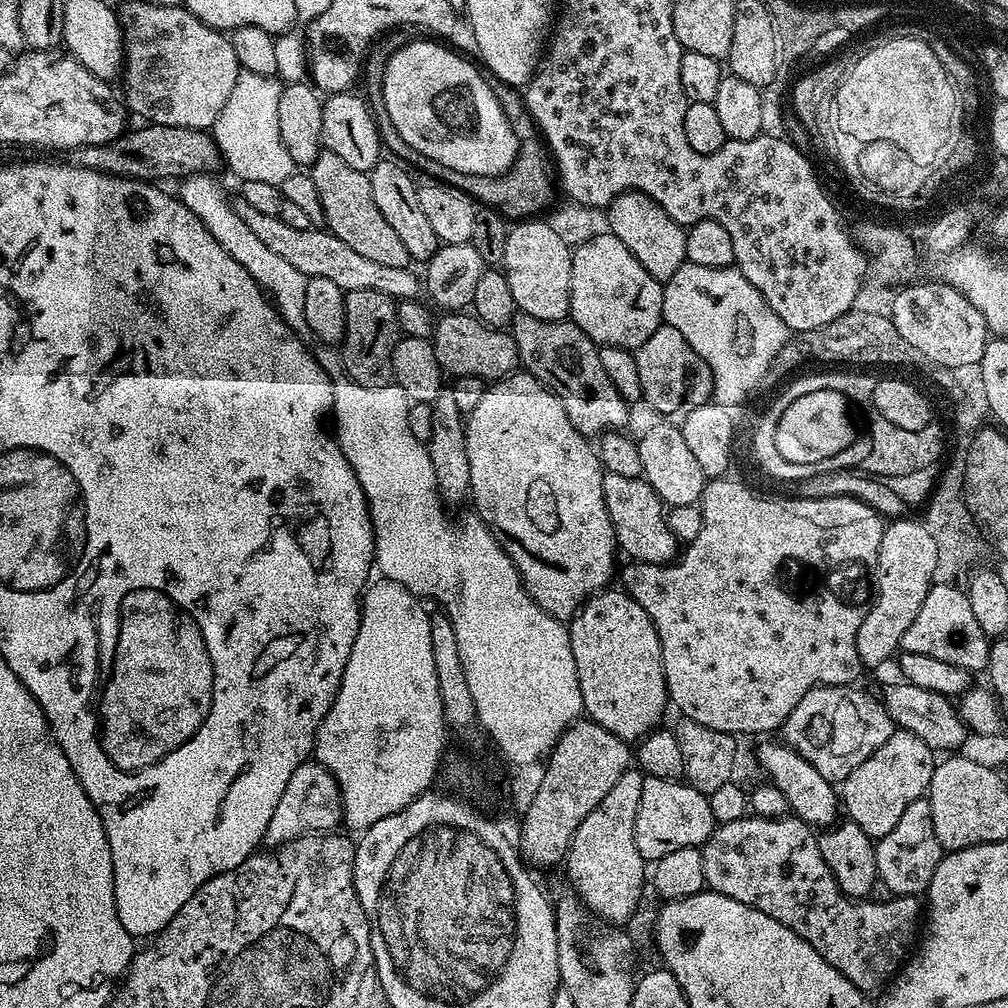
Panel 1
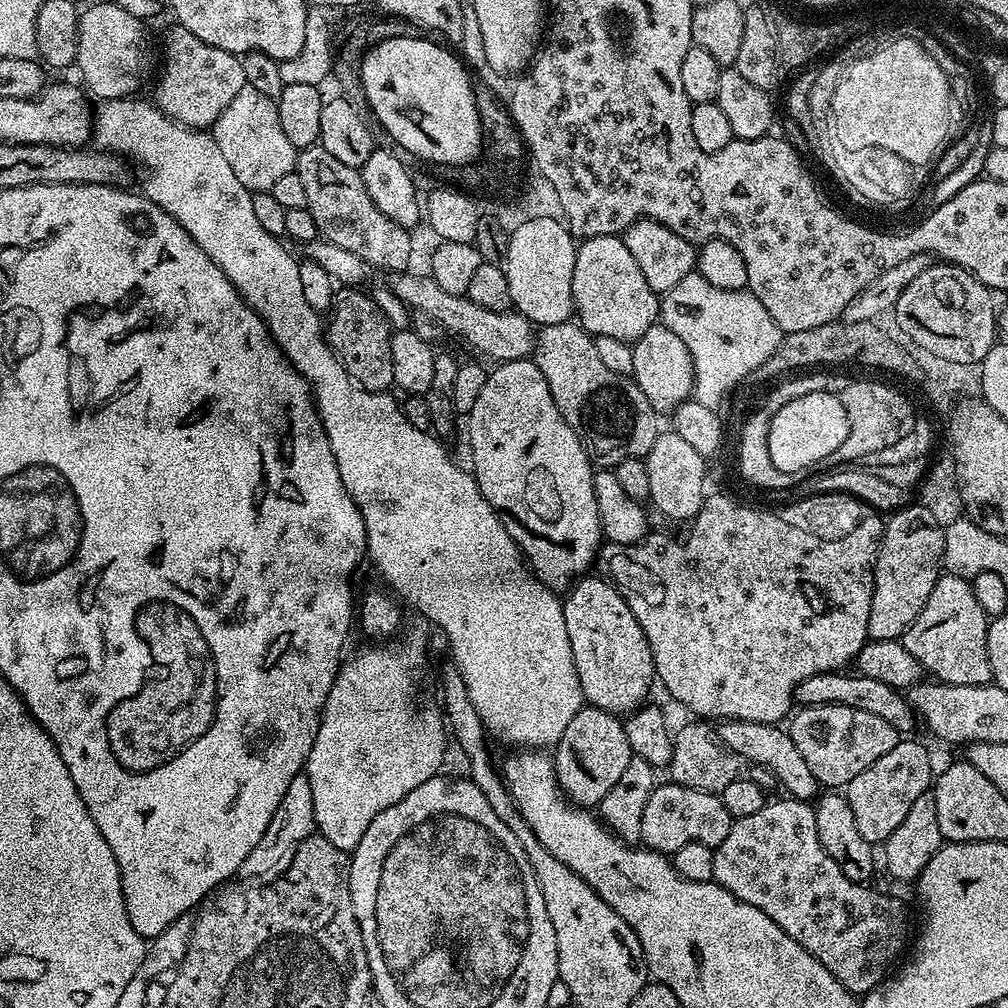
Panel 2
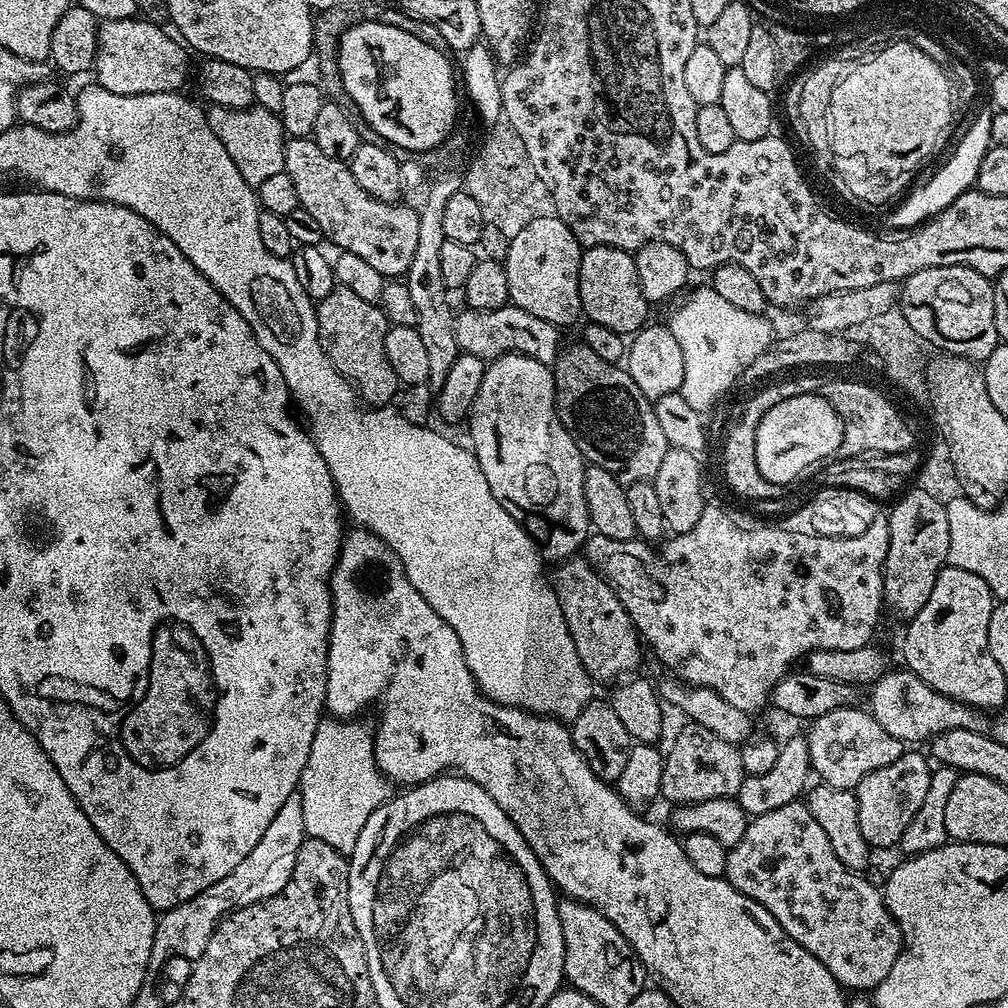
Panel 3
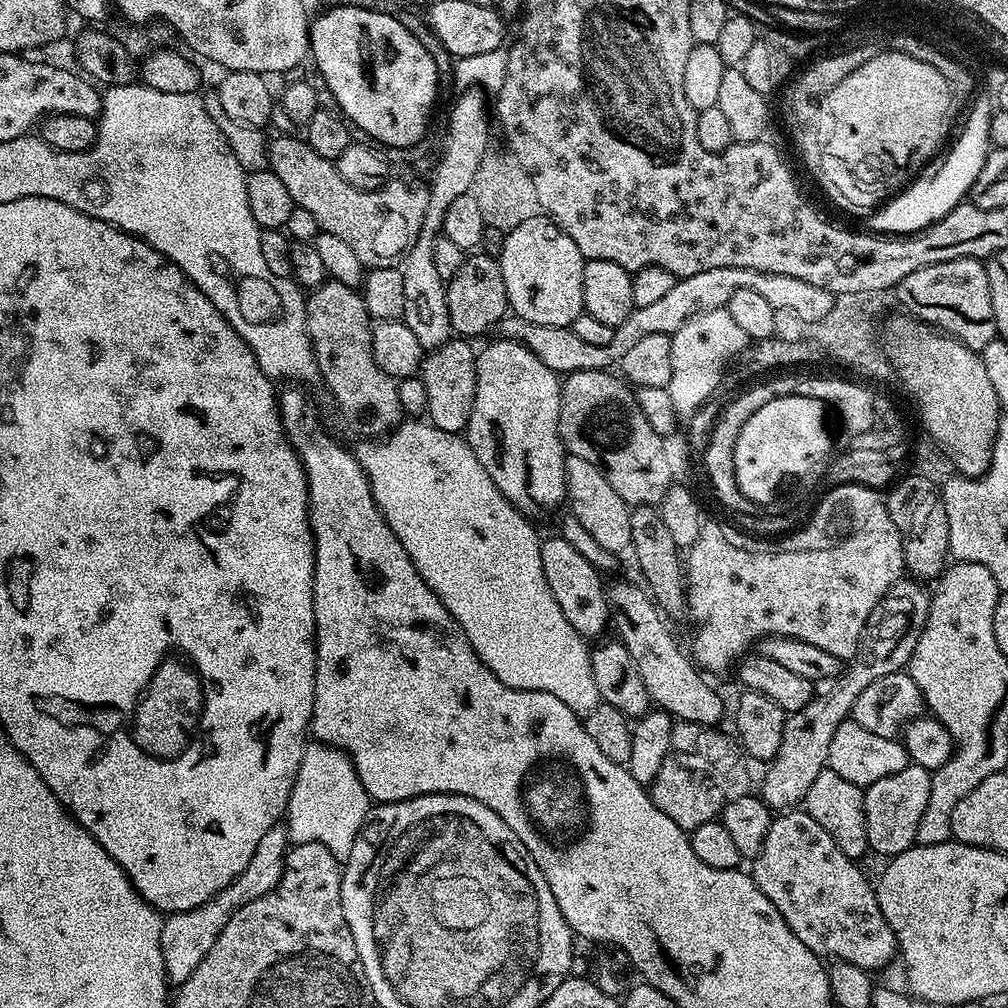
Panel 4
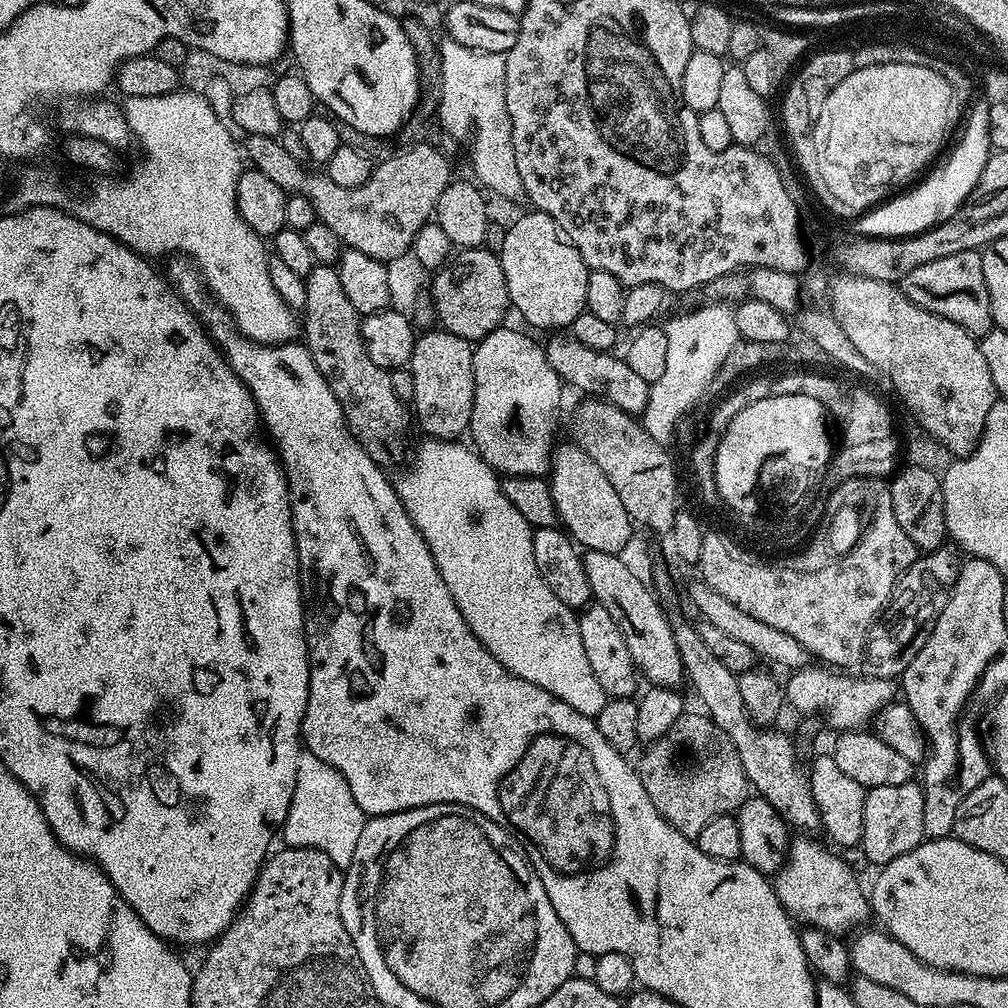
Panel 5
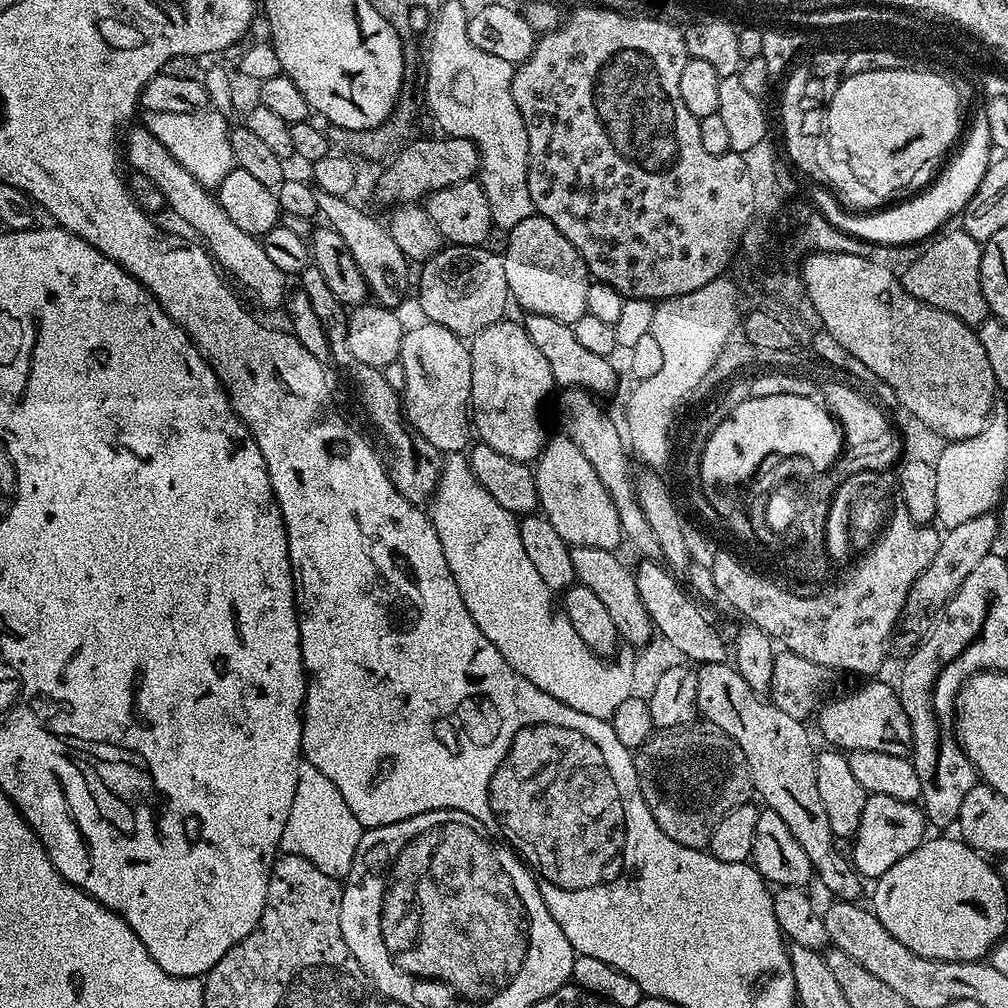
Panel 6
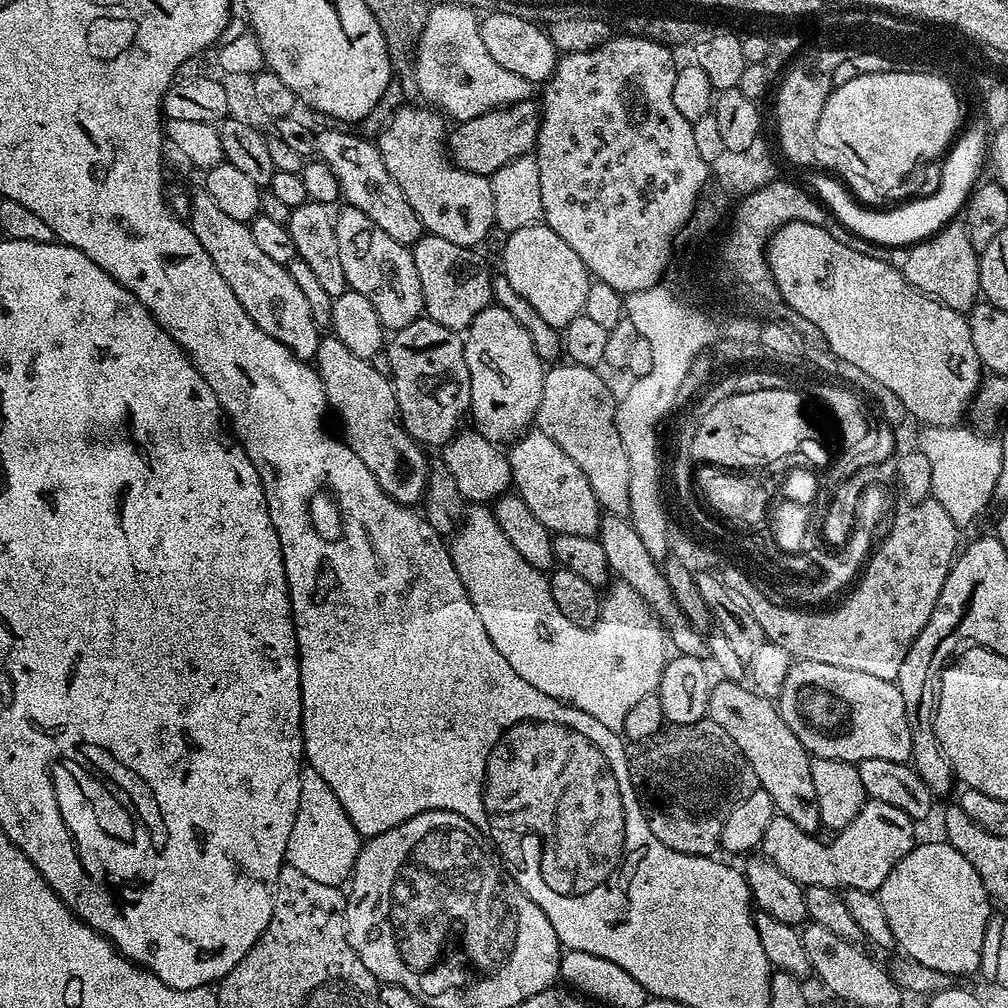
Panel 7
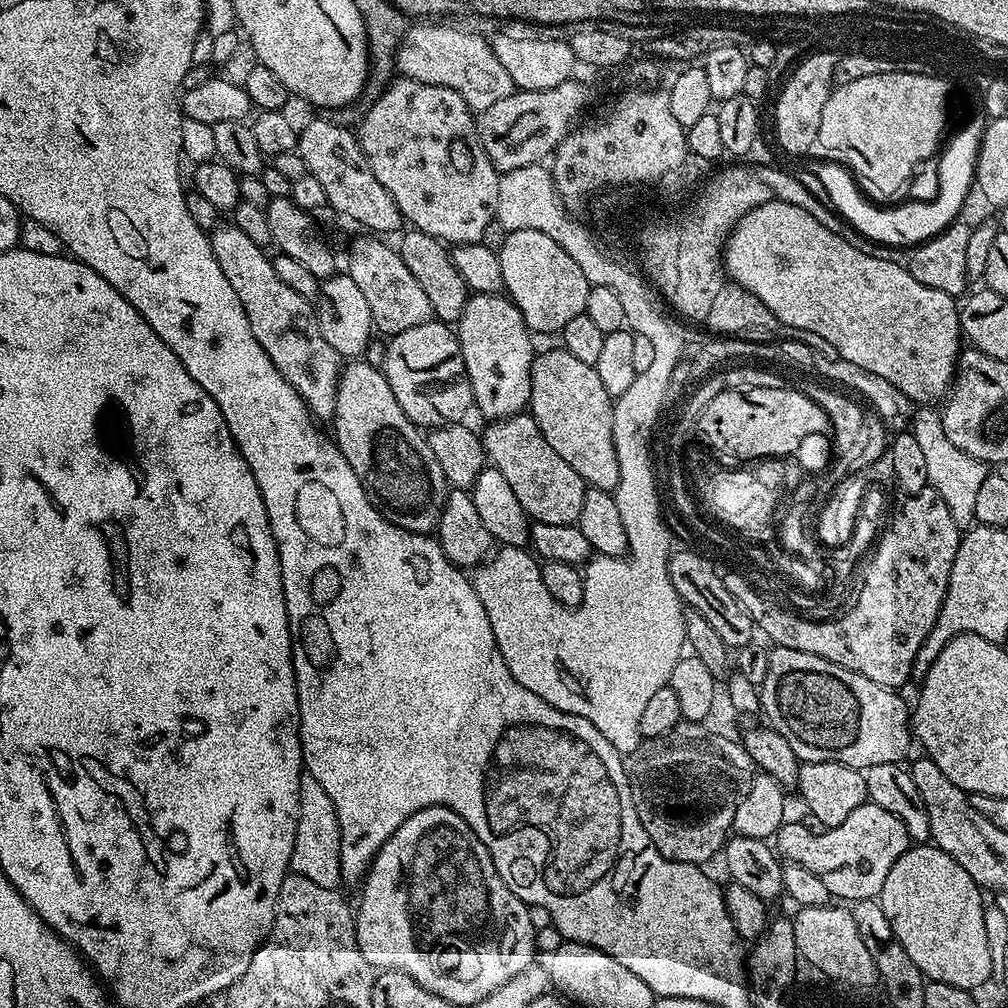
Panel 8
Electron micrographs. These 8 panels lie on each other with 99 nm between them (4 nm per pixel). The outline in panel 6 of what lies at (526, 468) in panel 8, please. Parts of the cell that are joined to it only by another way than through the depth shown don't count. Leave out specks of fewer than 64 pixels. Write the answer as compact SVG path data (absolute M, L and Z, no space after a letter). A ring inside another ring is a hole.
M557 434L549 439L534 461L536 489L540 499L539 511L562 534L569 546L598 546L598 550L616 550L622 544L618 510L602 486L594 466L586 459L586 454L574 446L570 437Z

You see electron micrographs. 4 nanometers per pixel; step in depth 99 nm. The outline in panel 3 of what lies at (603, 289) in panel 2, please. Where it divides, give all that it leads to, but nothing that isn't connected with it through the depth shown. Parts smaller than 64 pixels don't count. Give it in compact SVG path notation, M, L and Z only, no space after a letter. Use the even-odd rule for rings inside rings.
M610 246L584 248L580 253L580 306L591 323L610 326L621 334L635 334L645 327L650 305L638 282L635 255Z

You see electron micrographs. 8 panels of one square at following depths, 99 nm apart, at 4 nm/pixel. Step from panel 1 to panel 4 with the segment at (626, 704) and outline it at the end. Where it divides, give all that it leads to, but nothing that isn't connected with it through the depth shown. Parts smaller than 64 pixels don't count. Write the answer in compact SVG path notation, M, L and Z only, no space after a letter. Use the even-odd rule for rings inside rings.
M553 534L549 540L547 537L541 543L540 553L546 586L550 586L554 602L562 606L566 622L570 622L570 626L574 626L574 630L578 630L578 634L582 637L593 638L592 636L600 635L603 637L605 635L603 632L607 628L609 631L610 628L610 609L605 581L600 581L602 579L600 569L586 562L586 558L582 558L582 554L578 554L578 550L574 550L574 546L570 546L570 542L566 542L559 534Z

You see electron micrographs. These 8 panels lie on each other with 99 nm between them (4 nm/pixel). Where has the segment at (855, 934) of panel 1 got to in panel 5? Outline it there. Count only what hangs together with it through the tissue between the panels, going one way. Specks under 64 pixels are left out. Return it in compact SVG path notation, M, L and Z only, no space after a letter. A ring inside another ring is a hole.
M808 834L796 839L789 843L784 865L774 876L774 887L782 906L793 921L809 928L824 930L841 938L855 933L865 923L863 920L870 916L870 900L865 889L864 892L860 889L859 878L842 857L835 856L840 854L827 843L819 844Z

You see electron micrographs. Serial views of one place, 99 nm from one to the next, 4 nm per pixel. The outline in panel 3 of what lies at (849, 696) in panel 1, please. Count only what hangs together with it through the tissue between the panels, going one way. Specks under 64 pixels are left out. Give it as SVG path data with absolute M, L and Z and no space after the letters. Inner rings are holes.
M845 706L822 714L807 725L806 739L810 750L812 772L823 783L835 788L855 789L857 784L874 770L890 766L906 750L906 745L894 734L882 730L882 725L872 716L871 711L864 712L857 706Z

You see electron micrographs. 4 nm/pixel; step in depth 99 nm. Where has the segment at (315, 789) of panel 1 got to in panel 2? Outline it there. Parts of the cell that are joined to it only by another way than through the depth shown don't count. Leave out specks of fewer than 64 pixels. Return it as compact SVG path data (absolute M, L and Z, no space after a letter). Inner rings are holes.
M307 775L295 776L286 789L282 802L278 802L278 810L274 810L274 818L270 818L270 826L266 826L266 834L258 841L258 846L250 850L246 862L242 862L240 872L253 876L253 881L261 885L272 883L283 876L290 862L294 862L294 853L304 839L316 832L314 818L314 794L310 794L310 782Z

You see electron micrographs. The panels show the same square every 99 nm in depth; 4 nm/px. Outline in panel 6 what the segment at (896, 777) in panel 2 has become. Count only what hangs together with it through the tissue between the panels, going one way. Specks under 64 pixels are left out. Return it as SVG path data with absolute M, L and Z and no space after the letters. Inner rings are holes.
M886 794L869 795L866 810L862 810L862 822L851 841L852 867L864 878L878 878L886 874L886 870L890 870L898 858L906 858L910 850L924 843L924 828L926 829L926 817L913 801L899 800Z

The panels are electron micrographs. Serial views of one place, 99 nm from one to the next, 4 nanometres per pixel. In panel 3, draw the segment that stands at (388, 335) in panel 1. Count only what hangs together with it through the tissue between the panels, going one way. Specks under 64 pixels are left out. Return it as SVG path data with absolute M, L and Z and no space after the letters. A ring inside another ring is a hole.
M338 286L334 290L330 290L330 294L326 294L326 298L318 301L316 317L318 318L318 338L322 342L322 350L326 350L332 365L352 383L361 401L368 406L391 405L397 399L402 385L394 374L390 362L386 362L386 334L390 323L384 315L381 305L379 303L371 304L363 298L358 298L352 290Z

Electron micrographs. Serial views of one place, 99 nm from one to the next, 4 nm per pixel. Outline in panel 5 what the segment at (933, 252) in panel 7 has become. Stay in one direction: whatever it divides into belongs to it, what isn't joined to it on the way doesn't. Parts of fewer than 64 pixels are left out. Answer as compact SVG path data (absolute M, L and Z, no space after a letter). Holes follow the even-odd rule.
M962 250L958 254L946 254L946 258L926 262L926 266L914 266L914 270L910 270L898 286L910 302L962 326L971 336L982 337L994 327L990 294L986 290L986 278L982 278L982 255L979 251Z

